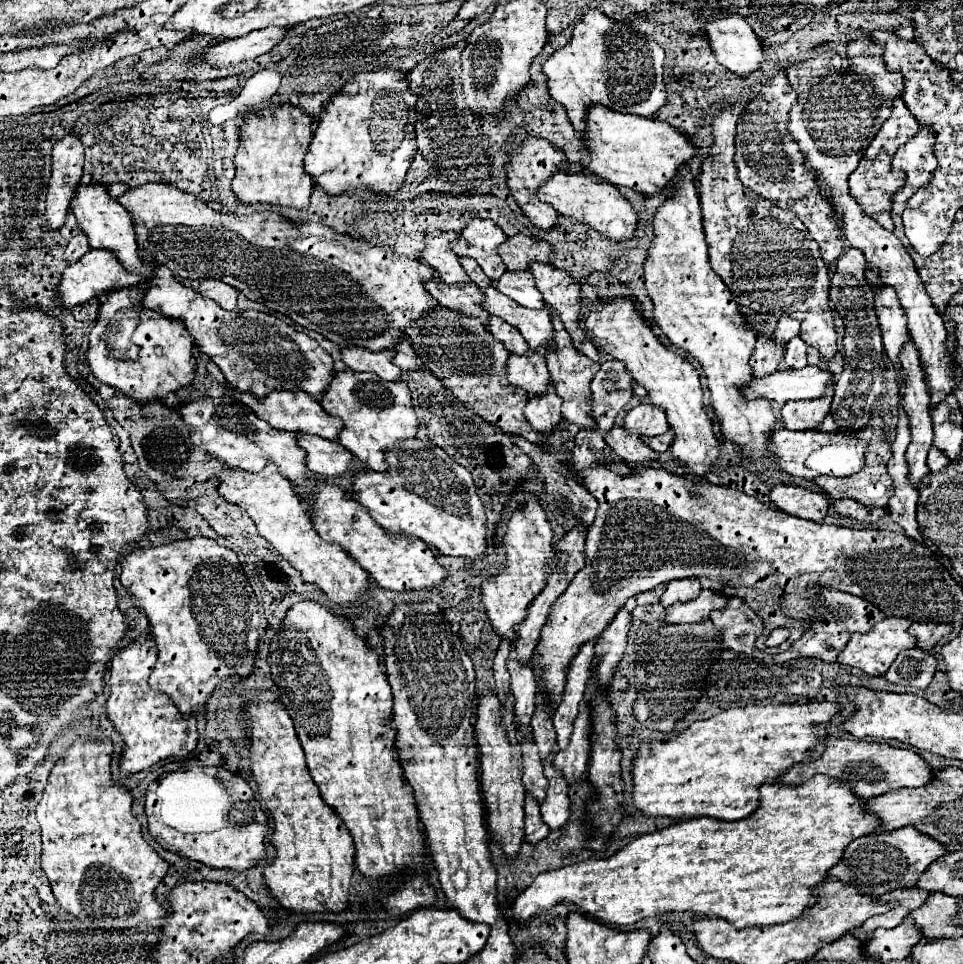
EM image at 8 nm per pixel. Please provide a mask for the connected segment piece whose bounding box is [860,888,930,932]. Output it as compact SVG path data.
M900 888L900 890L892 890L888 894L880 896L880 902L890 904L890 910L882 916L872 916L868 918L860 928L864 932L872 932L876 928L894 928L898 924L902 924L902 920L916 908L922 906L924 900L928 898L930 892L926 890L918 890L918 888Z

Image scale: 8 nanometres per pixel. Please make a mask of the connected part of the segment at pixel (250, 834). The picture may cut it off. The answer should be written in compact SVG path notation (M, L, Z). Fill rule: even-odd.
M202 768L188 772L172 772L152 784L146 794L146 816L150 836L170 852L198 860L210 868L228 868L234 872L244 872L266 860L264 836L268 832L266 814L256 800L248 782L224 768Z

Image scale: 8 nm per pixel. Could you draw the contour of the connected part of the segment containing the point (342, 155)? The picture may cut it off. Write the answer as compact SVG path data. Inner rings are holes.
M380 68L374 72L358 74L342 90L354 90L354 94L336 94L324 108L312 144L304 158L306 172L328 196L340 196L348 190L358 188L368 188L376 194L390 194L392 190L400 190L416 154L416 108L408 108L412 110L412 122L404 126L404 138L400 138L400 146L396 146L396 150L380 154L380 150L376 150L376 142L372 142L372 106L376 106L376 98L380 98L380 94L404 92L396 90L394 68Z

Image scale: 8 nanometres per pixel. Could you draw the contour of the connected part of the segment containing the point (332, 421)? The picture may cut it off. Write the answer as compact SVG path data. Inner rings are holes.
M302 390L272 392L272 394L268 394L268 398L262 398L262 400L258 400L252 394L242 394L242 392L232 392L232 396L236 396L236 400L240 400L242 404L250 406L256 412L258 418L266 420L276 430L288 430L292 434L316 434L316 436L328 438L328 440L338 440L338 436L340 436L342 426L336 424L340 420L336 420L334 416L326 414L324 408Z

